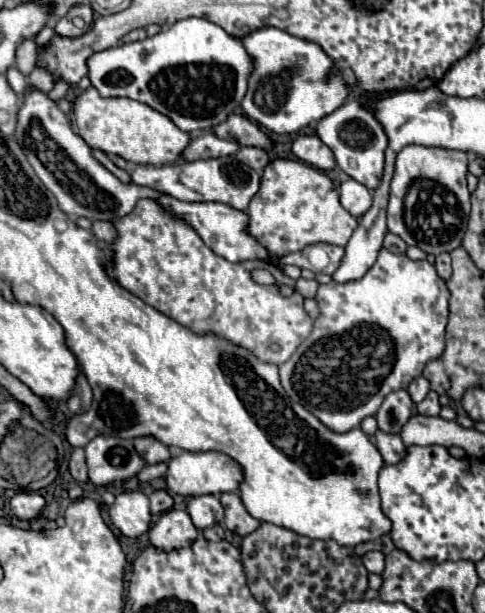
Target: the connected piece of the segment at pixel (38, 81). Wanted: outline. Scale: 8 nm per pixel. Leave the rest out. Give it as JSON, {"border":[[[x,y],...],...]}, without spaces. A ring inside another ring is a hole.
{"border":[[[37,66],[31,74],[29,74],[29,84],[33,88],[39,88],[43,92],[51,92],[55,86],[55,78],[53,74],[49,74],[49,70],[45,70],[45,66]]]}

